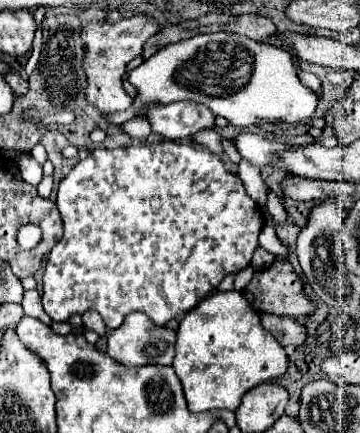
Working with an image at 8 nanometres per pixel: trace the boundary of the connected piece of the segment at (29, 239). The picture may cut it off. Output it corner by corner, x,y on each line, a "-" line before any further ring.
28,224
20,228
17,241
21,249
28,250
36,245
41,240
40,229
36,225

